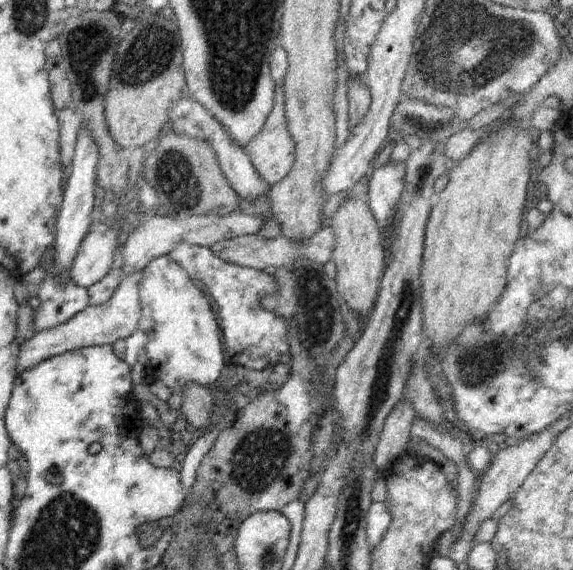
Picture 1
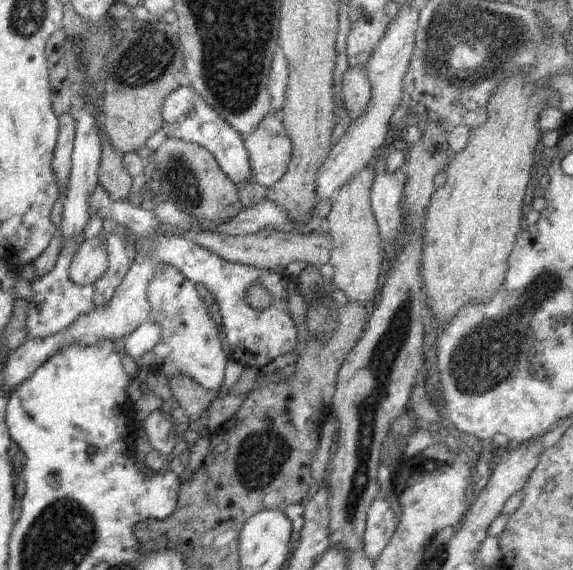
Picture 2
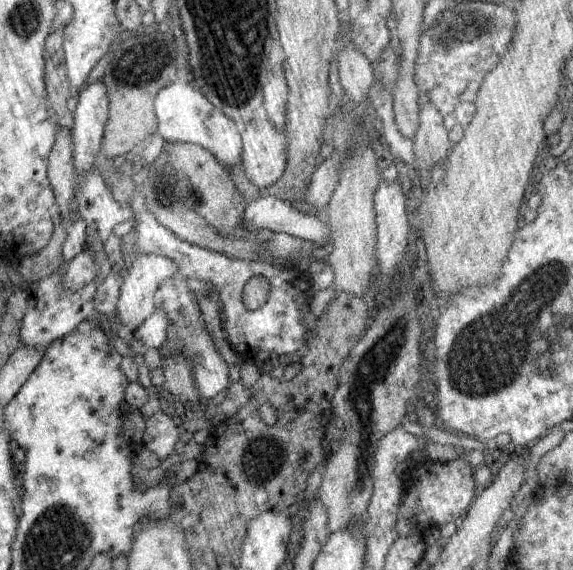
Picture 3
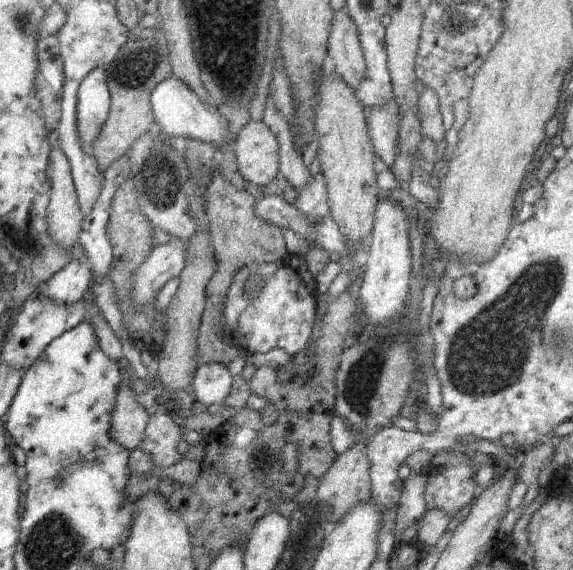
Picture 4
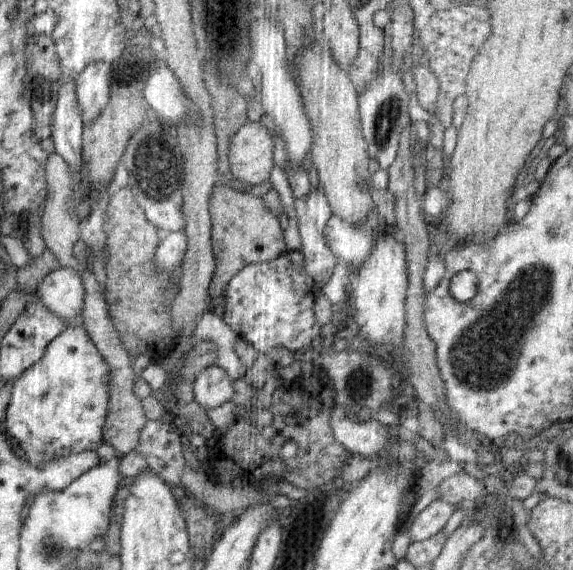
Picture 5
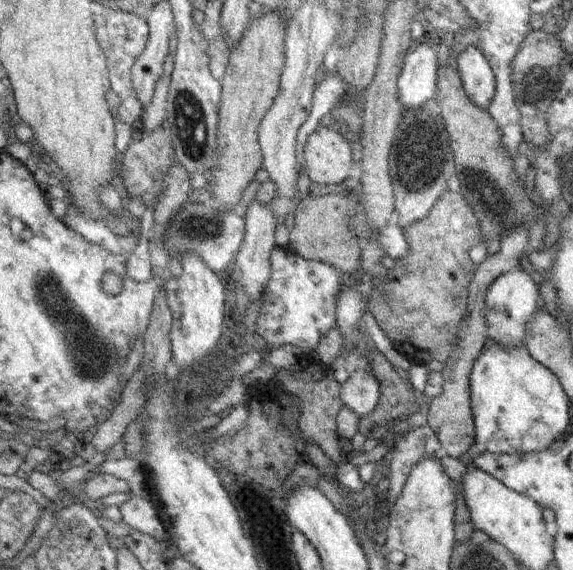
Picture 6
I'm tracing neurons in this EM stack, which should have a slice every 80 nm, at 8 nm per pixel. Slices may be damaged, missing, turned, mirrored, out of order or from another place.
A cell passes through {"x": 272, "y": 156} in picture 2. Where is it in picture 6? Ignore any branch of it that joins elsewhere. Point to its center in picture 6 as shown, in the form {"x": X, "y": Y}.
{"x": 328, "y": 160}

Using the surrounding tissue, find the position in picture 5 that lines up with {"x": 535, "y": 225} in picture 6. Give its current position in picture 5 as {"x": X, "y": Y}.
{"x": 37, "y": 225}

